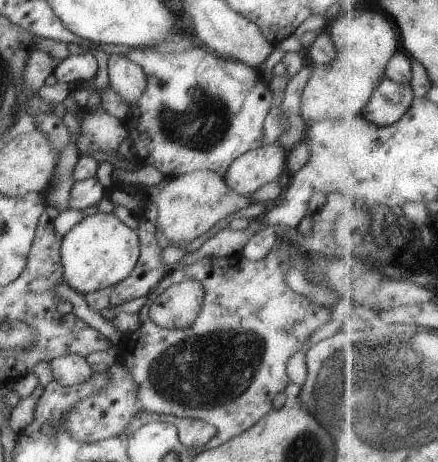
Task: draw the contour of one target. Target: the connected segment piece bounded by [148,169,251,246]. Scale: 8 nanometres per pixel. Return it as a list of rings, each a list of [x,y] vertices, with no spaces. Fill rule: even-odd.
[[[205,169],[174,177],[162,190],[149,188],[148,196],[149,202],[158,207],[157,228],[174,246],[192,243],[229,214],[251,206],[251,200],[232,190],[224,176]]]

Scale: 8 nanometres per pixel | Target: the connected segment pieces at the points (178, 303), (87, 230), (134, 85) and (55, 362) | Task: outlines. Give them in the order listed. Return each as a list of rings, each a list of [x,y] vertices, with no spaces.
[[[189,279],[166,289],[151,305],[150,320],[161,328],[188,327],[197,318],[204,301],[204,288]]]
[[[99,213],[84,218],[61,240],[61,264],[66,284],[84,294],[100,291],[125,280],[136,267],[141,254],[138,234],[122,220],[110,214]]]
[[[125,55],[108,56],[109,86],[130,106],[140,99],[147,86],[144,70]]]
[[[75,353],[54,358],[49,364],[54,380],[64,387],[81,384],[94,374],[85,358]]]

